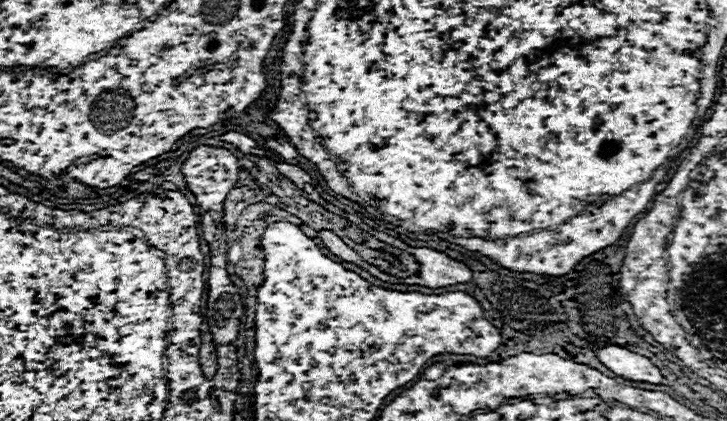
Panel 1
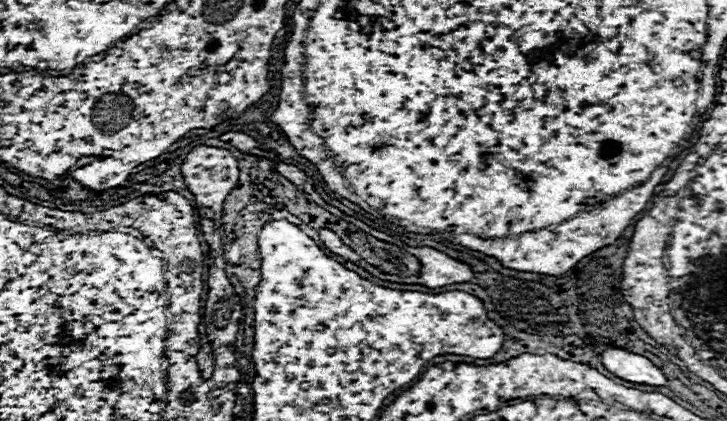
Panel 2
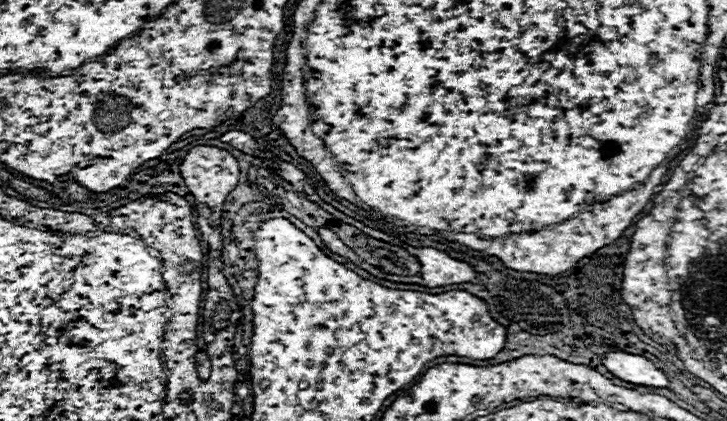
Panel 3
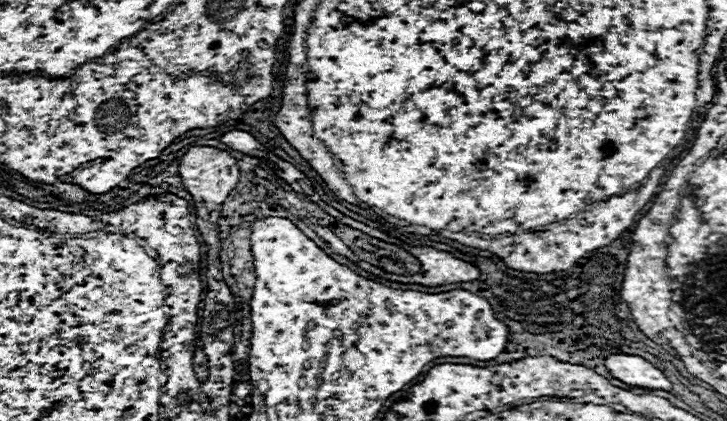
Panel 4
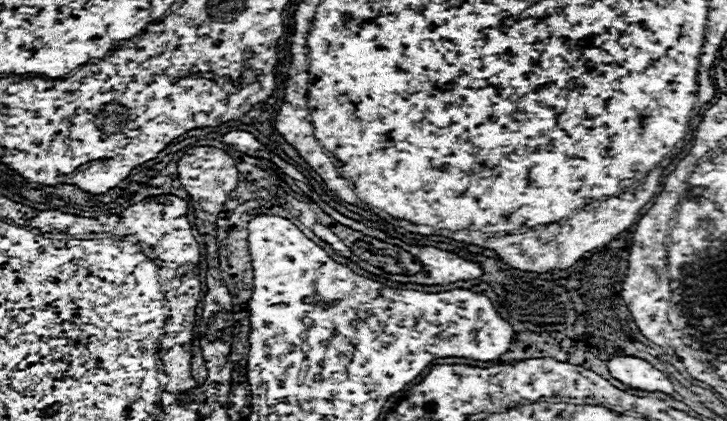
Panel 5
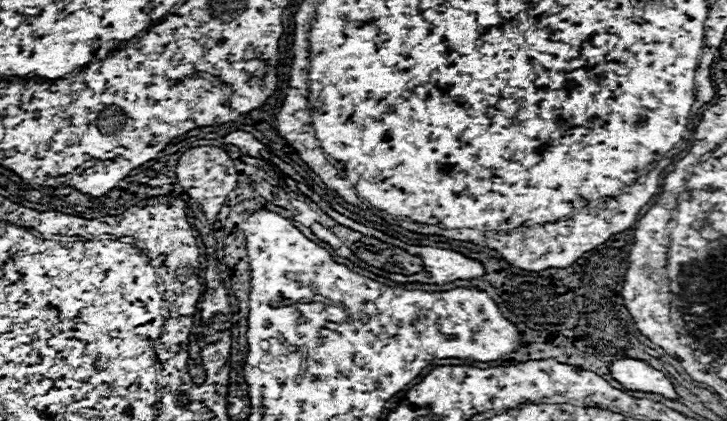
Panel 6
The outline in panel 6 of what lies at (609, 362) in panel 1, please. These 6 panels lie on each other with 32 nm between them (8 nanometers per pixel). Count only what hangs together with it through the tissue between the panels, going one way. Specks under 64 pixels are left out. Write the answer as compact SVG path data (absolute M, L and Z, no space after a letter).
M620 358L608 364L610 374L614 380L618 380L628 390L640 390L640 392L654 392L662 394L670 400L676 400L678 394L672 386L672 382L656 368L652 368L644 360L636 358Z

